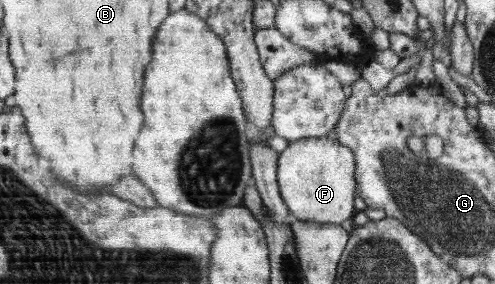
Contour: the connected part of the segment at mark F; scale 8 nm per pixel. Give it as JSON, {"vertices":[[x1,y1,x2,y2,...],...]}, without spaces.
{"vertices":[[324,136,289,143,279,155,277,179,293,219,342,225,346,220,354,218,358,213,355,207,359,183,356,167,355,152,338,138,333,140]]}

